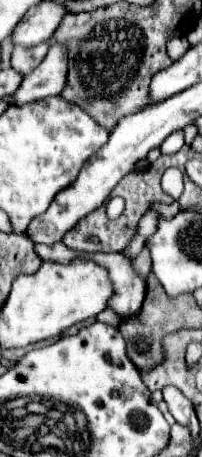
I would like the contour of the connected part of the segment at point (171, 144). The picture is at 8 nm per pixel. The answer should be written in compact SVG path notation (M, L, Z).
M176 130L172 132L164 142L162 142L162 154L170 154L174 150L178 150L180 146L184 146L184 132Z

